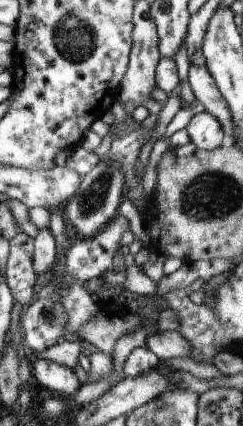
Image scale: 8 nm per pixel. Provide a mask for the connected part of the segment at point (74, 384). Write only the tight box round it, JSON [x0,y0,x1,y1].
[30,358,81,397]

